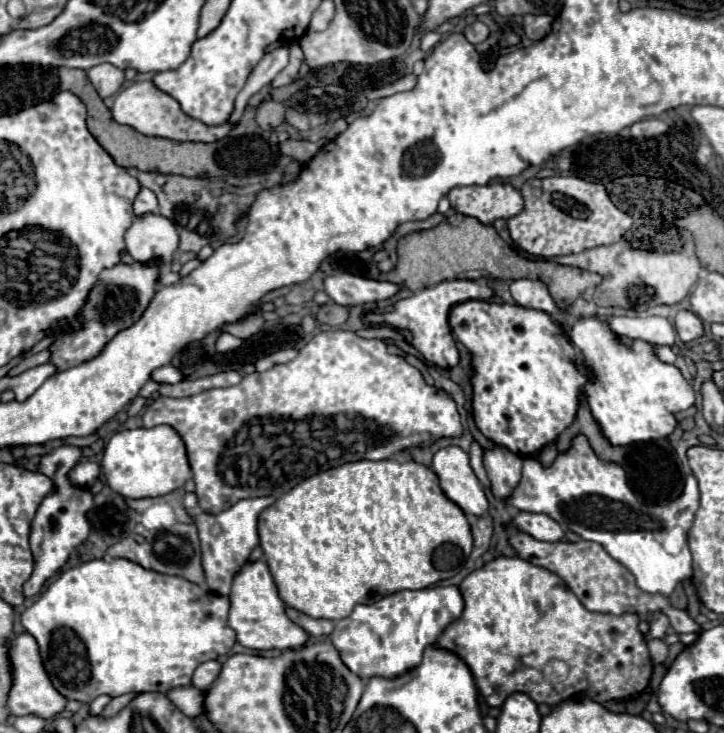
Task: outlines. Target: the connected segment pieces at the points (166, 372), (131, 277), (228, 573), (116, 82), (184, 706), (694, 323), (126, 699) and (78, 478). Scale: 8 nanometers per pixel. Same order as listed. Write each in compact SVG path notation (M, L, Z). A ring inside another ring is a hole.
M164 365L156 371L152 371L152 379L156 383L178 383L178 381L182 381L182 373L172 365Z
M120 263L108 271L102 271L98 285L90 291L88 303L84 305L80 319L76 319L76 323L70 323L70 327L74 327L74 333L62 335L60 339L54 341L50 363L54 363L58 371L64 371L68 367L80 365L96 357L118 331L130 327L148 307L152 295L156 293L158 271L160 271L160 263L150 263L150 265Z
M242 499L240 503L232 505L228 511L222 511L218 515L210 515L210 513L194 515L194 523L200 535L202 567L206 575L206 585L214 593L230 595L232 579L246 565L252 549L258 547L258 515L272 503L274 499Z
M102 63L102 65L88 69L88 79L94 85L96 93L102 99L106 99L120 91L120 87L124 83L124 71L120 71L118 67L112 67L110 63Z
M188 685L188 687L174 687L174 689L168 691L168 697L188 717L196 717L196 715L204 713L204 693L198 691L196 687L192 687L192 685Z
M680 311L676 315L676 329L678 329L678 337L684 343L690 343L694 339L698 339L704 333L702 327L702 319L690 311Z
M128 693L128 695L120 695L120 697L114 697L110 703L108 703L108 707L102 711L102 715L104 717L112 717L112 715L116 715L120 709L124 709L132 699L134 699L136 695L134 693Z
M80 461L72 471L70 471L70 479L74 485L80 487L90 487L98 479L101 469L100 465L92 461Z

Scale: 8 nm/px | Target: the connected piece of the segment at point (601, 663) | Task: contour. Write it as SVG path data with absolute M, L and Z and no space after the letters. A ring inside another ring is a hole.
M496 557L464 577L460 593L464 597L464 611L438 637L436 647L458 655L470 667L476 687L490 707L502 707L504 701L518 691L526 693L532 701L546 703L550 707L558 707L576 695L586 695L596 703L610 699L626 701L640 695L650 681L652 661L644 637L638 631L638 615L604 615L588 611L576 595L566 589L566 583L544 567L532 565L520 557ZM554 659L560 659L570 667L570 679L556 685L544 683L542 675L546 663Z

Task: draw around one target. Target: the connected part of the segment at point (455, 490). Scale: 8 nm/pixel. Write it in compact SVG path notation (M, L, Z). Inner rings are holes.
M460 447L440 449L432 459L432 469L440 479L440 489L444 495L466 515L482 517L488 511L484 487L470 467L468 453L464 453Z

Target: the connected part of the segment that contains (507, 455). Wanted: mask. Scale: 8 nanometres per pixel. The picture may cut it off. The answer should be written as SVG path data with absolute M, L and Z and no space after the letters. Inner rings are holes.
M494 445L492 449L484 449L484 467L492 481L494 497L504 499L520 481L522 457L514 455L504 445Z

